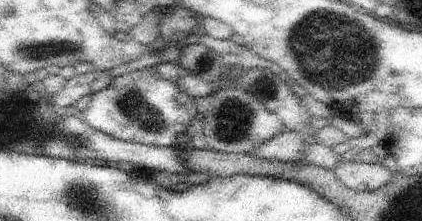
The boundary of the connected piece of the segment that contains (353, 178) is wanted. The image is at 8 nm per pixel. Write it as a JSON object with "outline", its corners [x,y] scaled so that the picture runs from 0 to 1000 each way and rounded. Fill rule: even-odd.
{"outline":[[[806,729],[791,765],[796,801],[844,864],[891,864],[931,810],[929,783],[905,738]]]}

